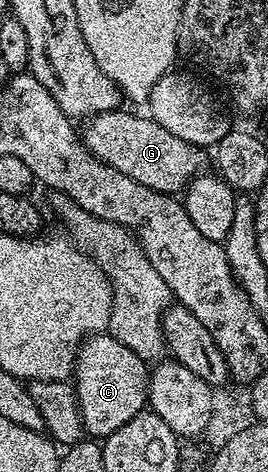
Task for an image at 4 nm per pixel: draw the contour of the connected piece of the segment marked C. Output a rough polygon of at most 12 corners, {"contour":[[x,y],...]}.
{"contour":[[110,333],[78,348],[83,431],[104,440],[147,409],[147,363]]}

